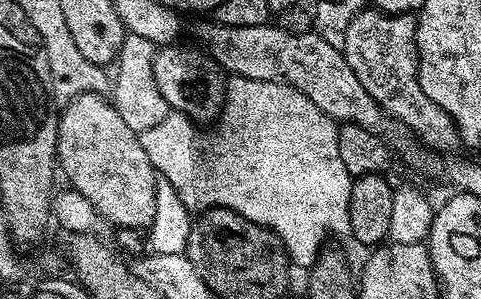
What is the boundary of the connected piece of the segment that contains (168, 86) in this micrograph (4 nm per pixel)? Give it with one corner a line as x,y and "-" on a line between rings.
172,43
164,45
156,52
153,63
153,75
161,95
165,95
172,110
182,111
196,123
214,122
218,118
223,99
227,95
228,78
216,61
207,54
207,50
198,44
183,45

